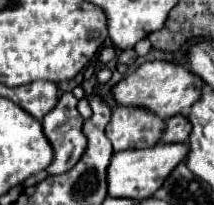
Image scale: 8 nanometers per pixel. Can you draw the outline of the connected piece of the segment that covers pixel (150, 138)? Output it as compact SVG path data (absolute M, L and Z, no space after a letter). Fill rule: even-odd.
M115 106L105 134L111 140L113 150L119 152L159 144L161 128L165 128L165 120L157 120L153 112L143 112L143 108Z

